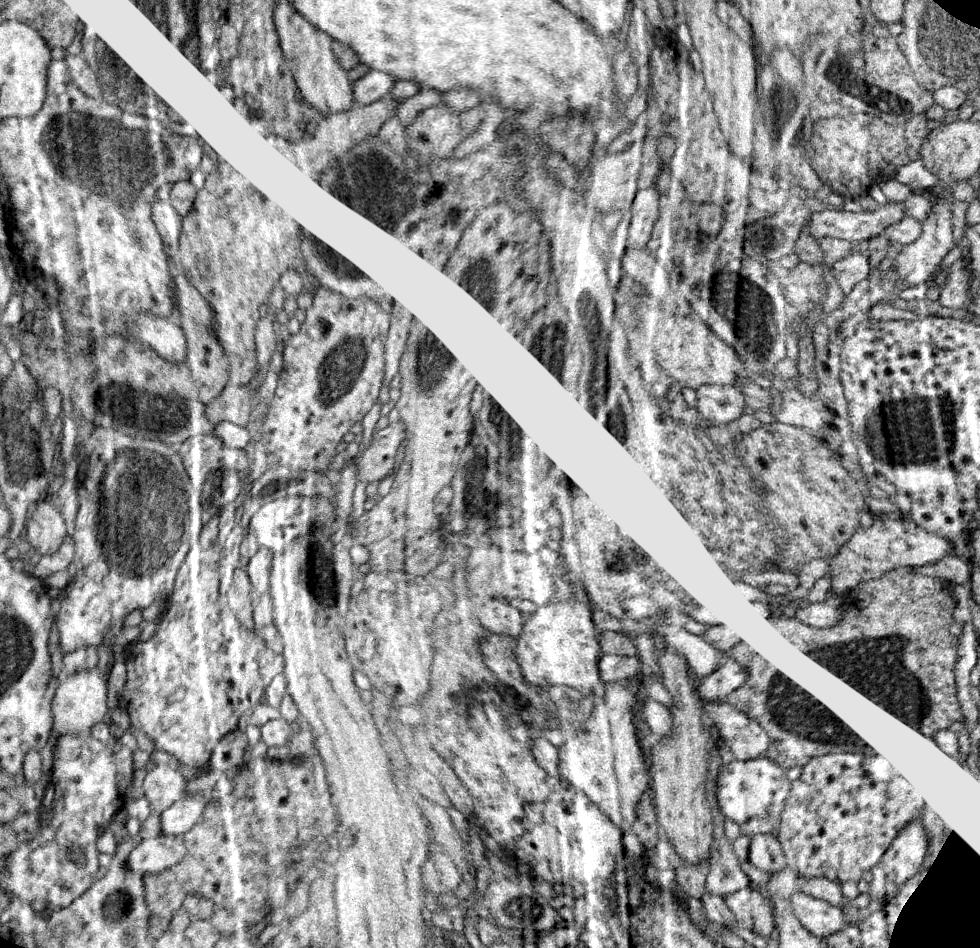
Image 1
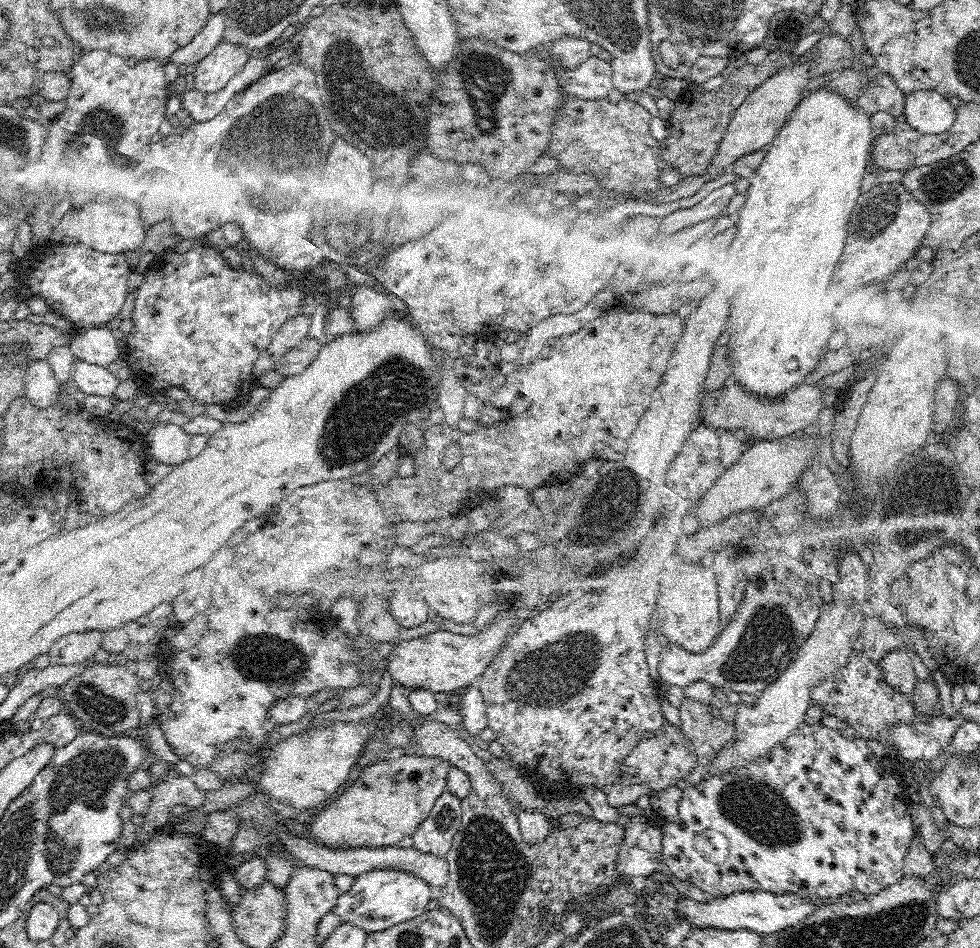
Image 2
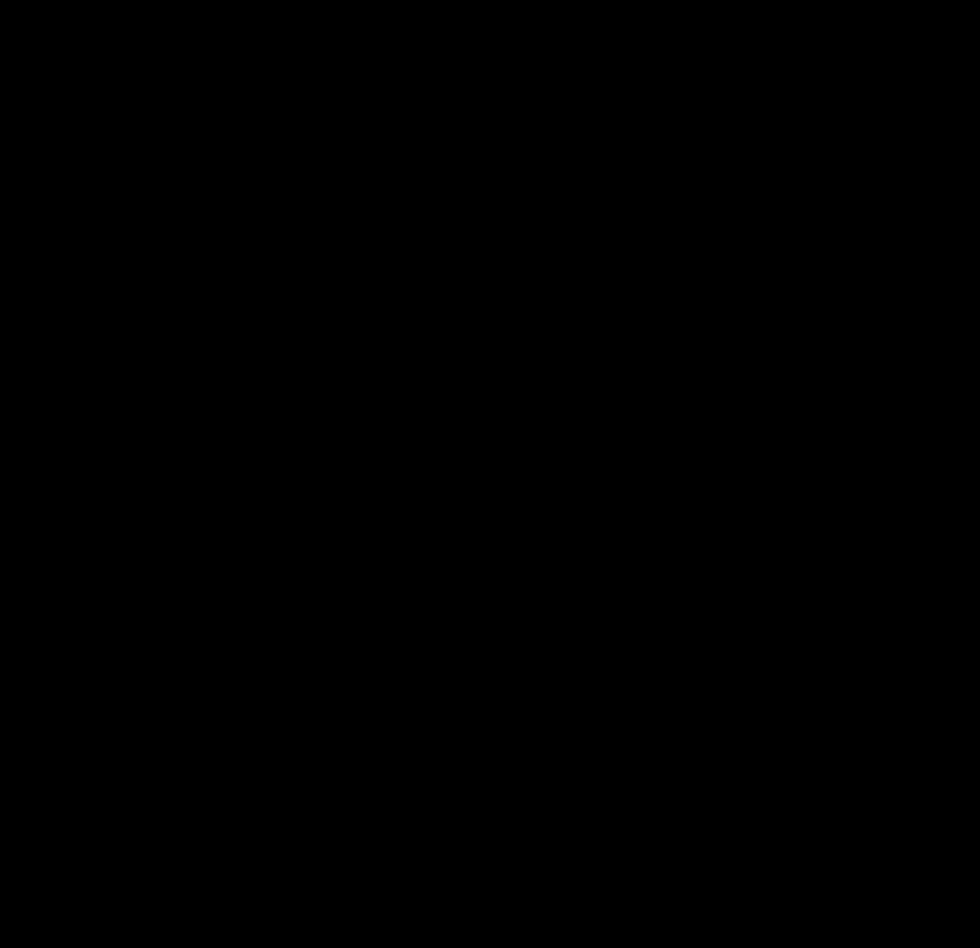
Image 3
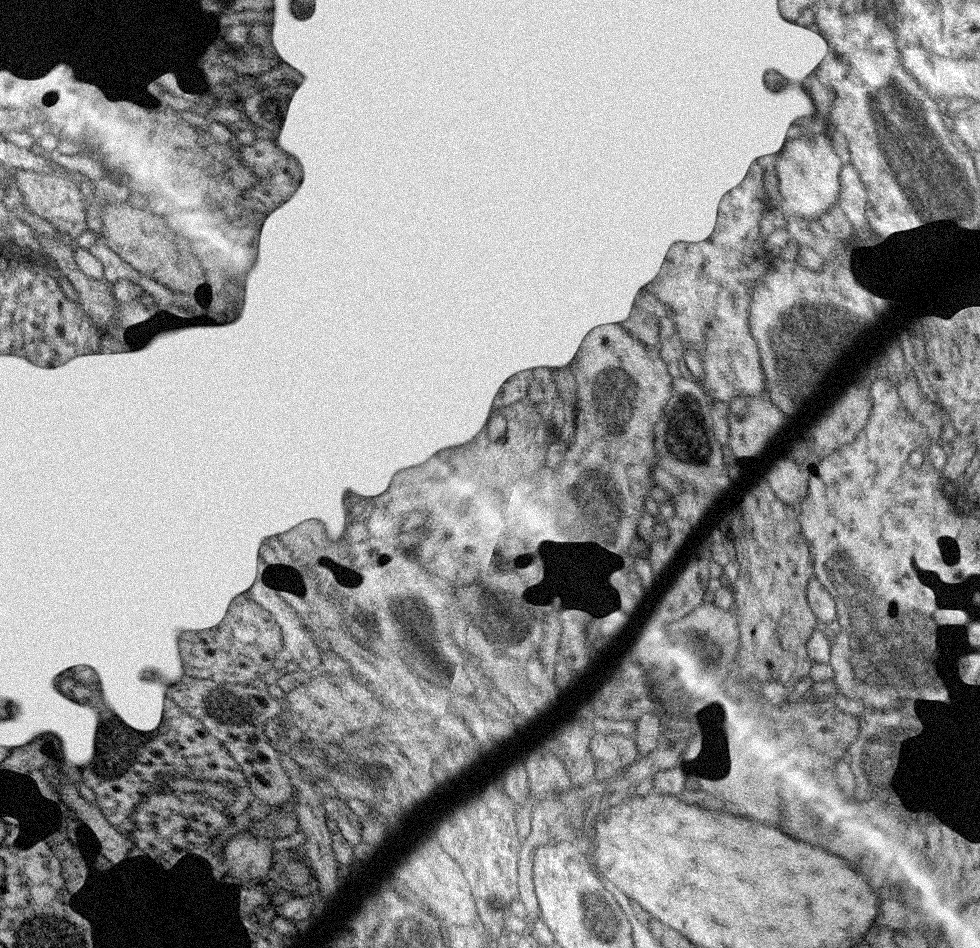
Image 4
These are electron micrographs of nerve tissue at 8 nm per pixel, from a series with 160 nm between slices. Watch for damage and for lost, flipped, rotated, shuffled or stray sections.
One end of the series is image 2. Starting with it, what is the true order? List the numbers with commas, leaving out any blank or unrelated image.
2, 1, 4

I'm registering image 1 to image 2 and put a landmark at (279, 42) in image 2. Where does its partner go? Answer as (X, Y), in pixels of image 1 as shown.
(62, 448)

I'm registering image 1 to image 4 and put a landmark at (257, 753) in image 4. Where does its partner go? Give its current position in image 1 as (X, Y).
(819, 362)

